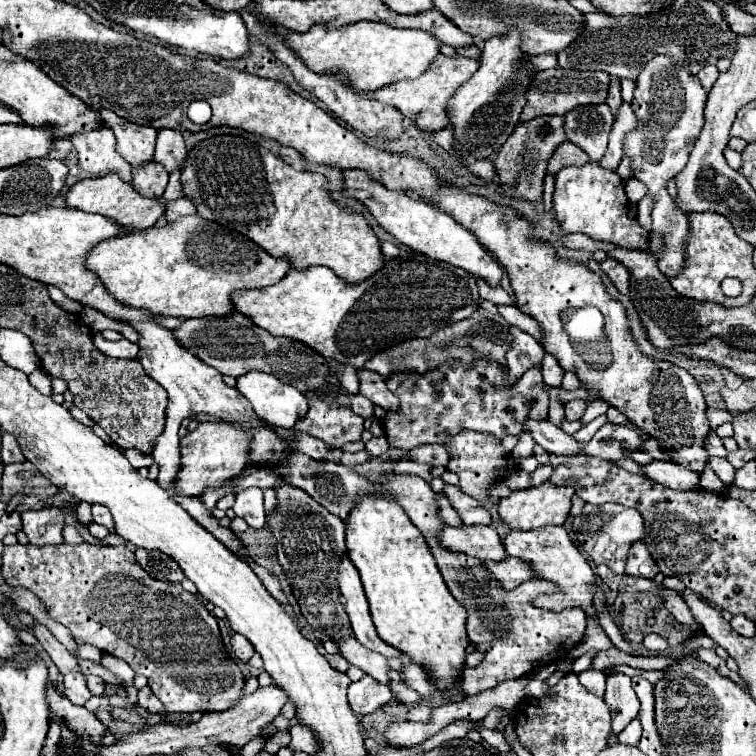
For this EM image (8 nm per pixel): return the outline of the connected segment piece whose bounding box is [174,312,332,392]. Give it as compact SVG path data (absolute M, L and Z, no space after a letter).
M232 312L220 318L192 318L174 330L174 334L194 356L214 366L220 374L242 376L250 370L258 370L280 378L300 392L320 392L332 388L326 380L330 368L324 356L320 356L310 346L304 346L304 342L268 334L268 330L256 326L248 316L240 312Z

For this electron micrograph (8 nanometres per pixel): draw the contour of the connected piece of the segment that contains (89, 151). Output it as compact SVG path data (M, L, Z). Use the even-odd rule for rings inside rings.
M100 124L92 132L72 134L70 142L78 152L80 168L84 168L86 172L116 172L126 182L132 180L130 164L116 152L116 138L106 124Z

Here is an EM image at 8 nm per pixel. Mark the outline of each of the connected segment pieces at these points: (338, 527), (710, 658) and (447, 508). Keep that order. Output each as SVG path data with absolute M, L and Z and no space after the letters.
M282 484L276 488L276 508L266 516L266 526L276 538L276 556L278 562L290 582L294 598L300 606L304 620L320 634L328 636L334 644L338 644L340 654L352 664L362 668L374 680L390 686L388 678L388 660L366 646L356 642L348 614L340 604L340 590L338 590L338 570L340 562L346 556L346 540L344 540L344 522L324 510L310 494L304 490Z
M698 648L698 650L696 650L696 656L698 656L702 662L706 662L706 664L710 664L710 666L716 666L718 670L722 670L722 672L724 672L724 676L728 676L728 678L730 678L730 680L734 680L736 684L744 686L742 678L738 678L738 674L736 674L736 672L730 672L730 670L728 670L728 666L726 666L726 662L724 662L724 660L714 652L714 650Z
M436 494L436 498L438 498L438 506L440 506L440 514L442 514L444 522L446 522L448 526L462 526L460 516L458 516L456 510L450 506L448 498L446 498L444 494Z

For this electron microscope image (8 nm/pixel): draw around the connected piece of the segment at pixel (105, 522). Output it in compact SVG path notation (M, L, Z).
M94 504L92 506L92 520L98 522L98 524L102 524L102 526L106 526L110 532L116 532L114 530L114 522L112 522L112 514L110 514L108 508L104 508L100 504Z

